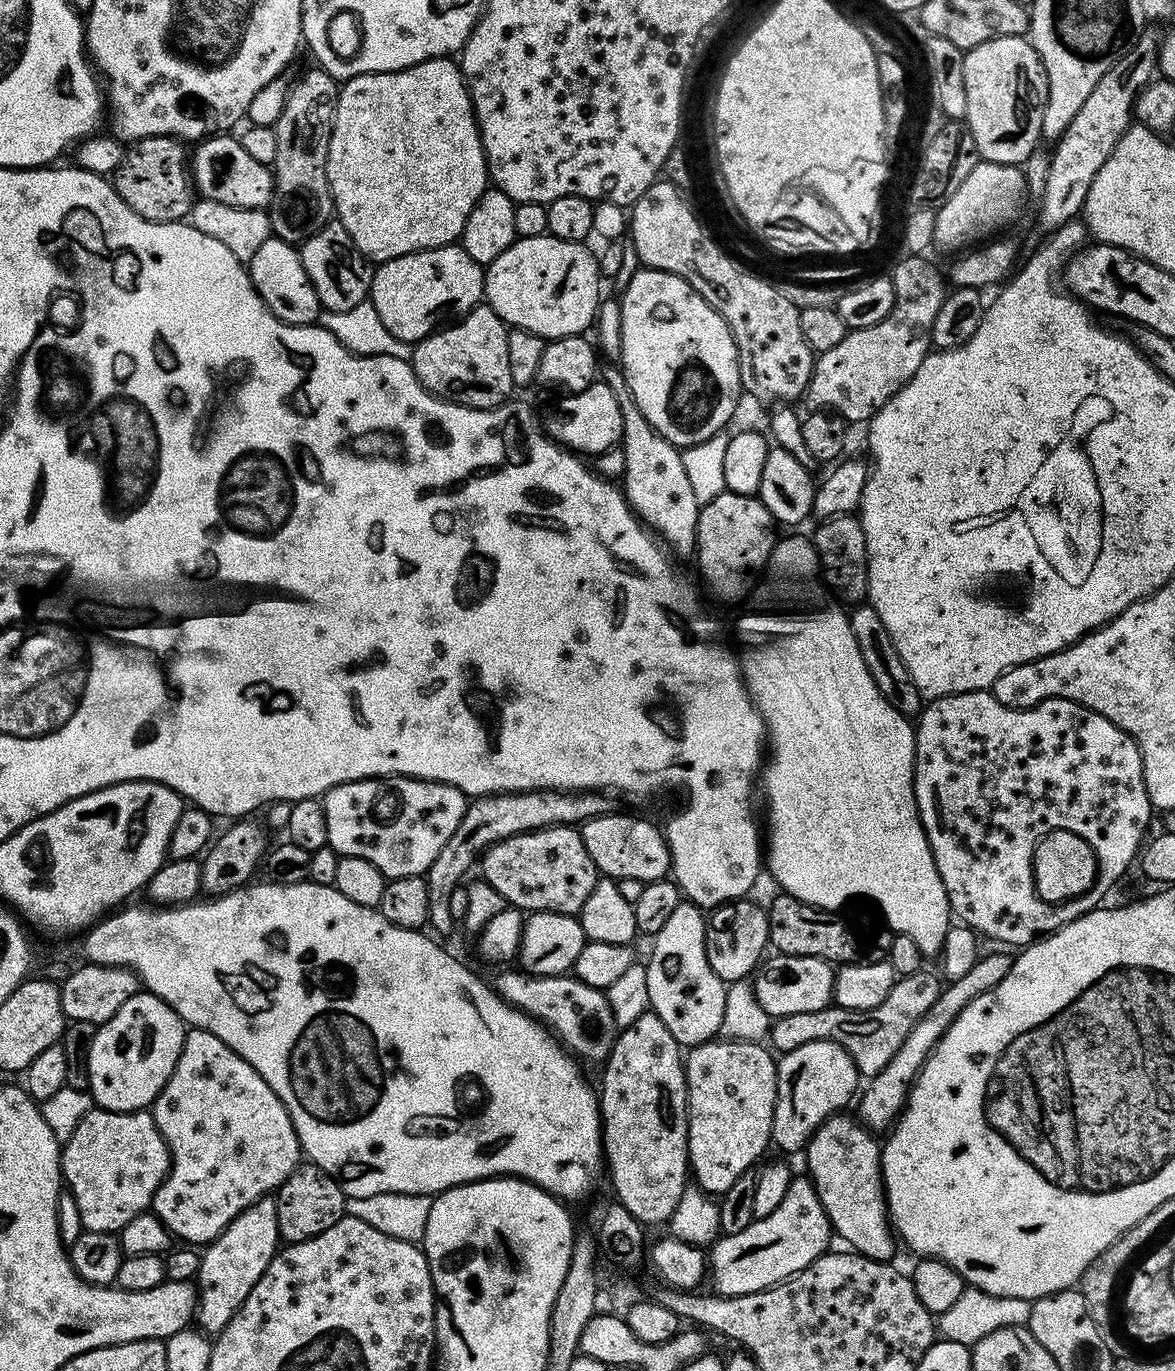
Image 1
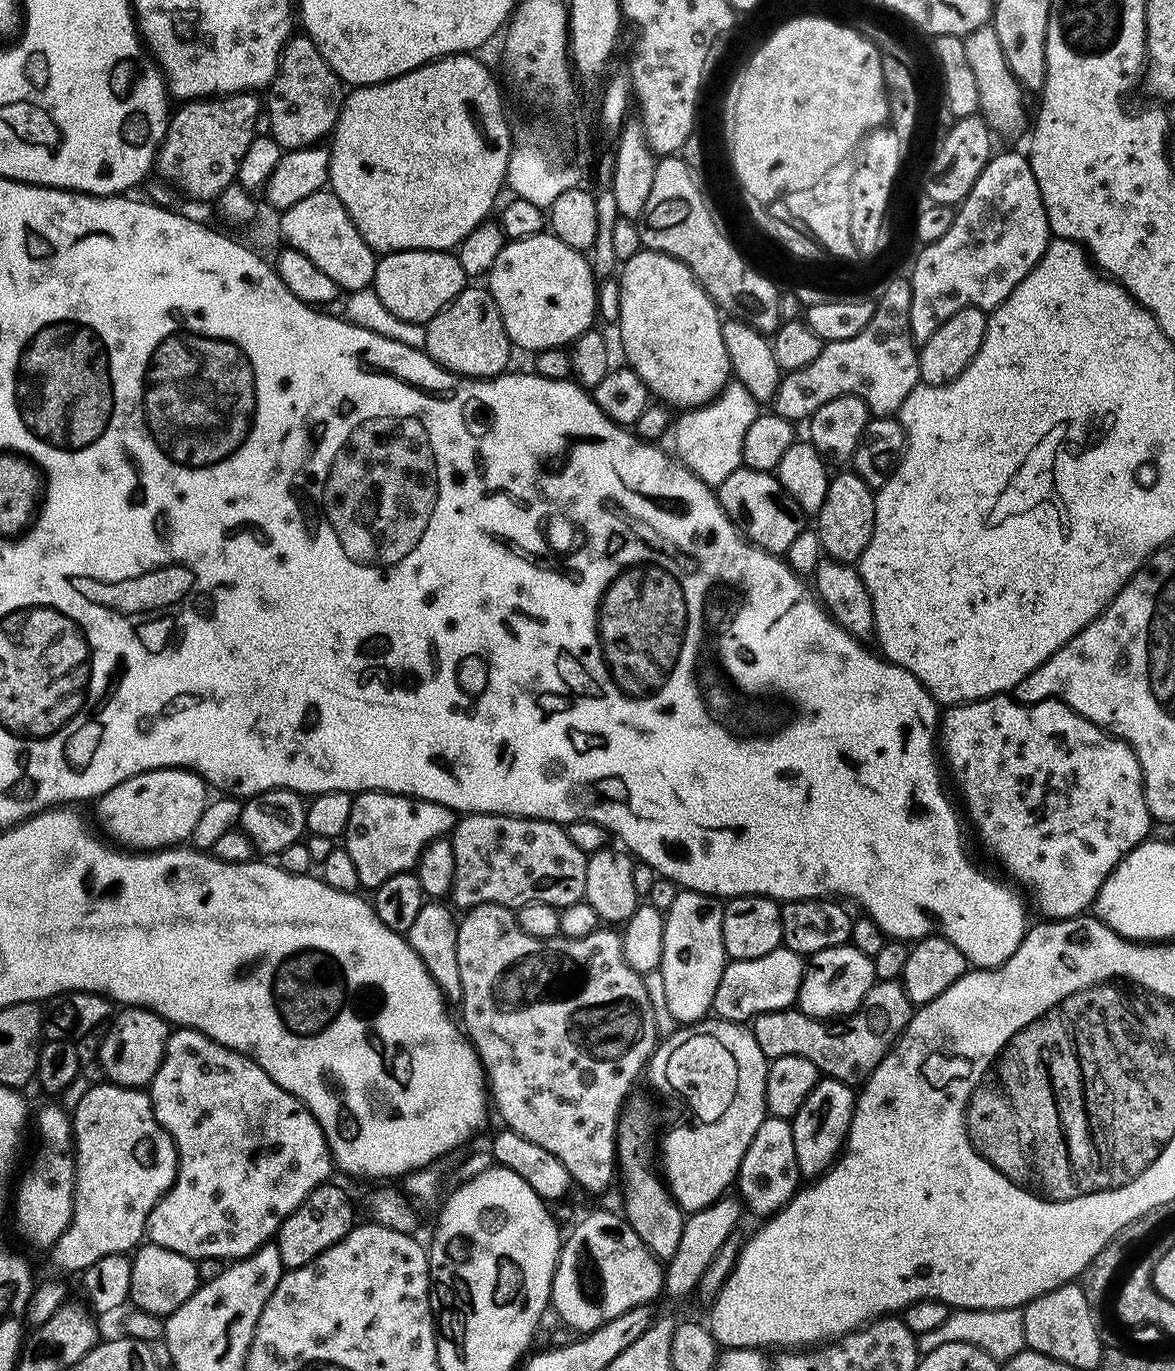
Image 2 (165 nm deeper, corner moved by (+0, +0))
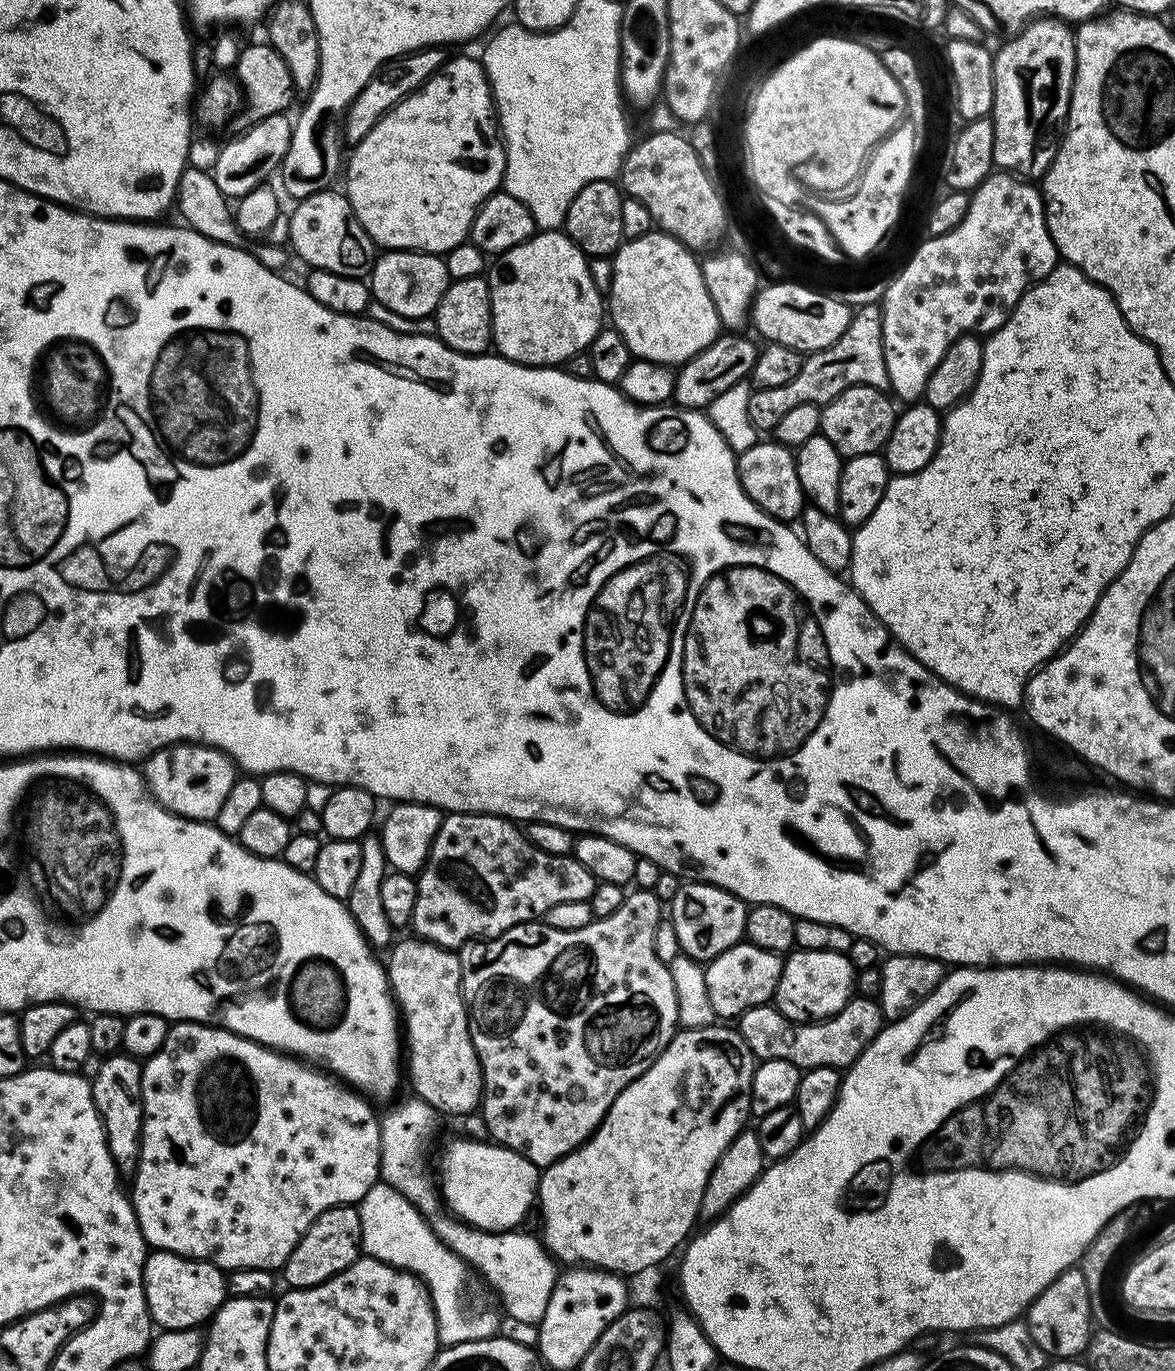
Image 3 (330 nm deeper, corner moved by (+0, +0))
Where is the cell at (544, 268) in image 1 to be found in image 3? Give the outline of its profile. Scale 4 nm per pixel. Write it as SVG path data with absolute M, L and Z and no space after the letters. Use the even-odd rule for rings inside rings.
M540 230L531 236L526 242L514 246L510 250L500 253L495 257L496 264L487 273L488 289L490 290L490 302L492 303L492 344L495 351L503 356L505 360L512 360L516 364L527 364L529 366L560 366L572 355L583 352L592 345L592 339L597 336L606 320L606 304L602 299L602 293L594 286L594 278L590 278L588 269L589 257L581 252L580 247L560 230Z

